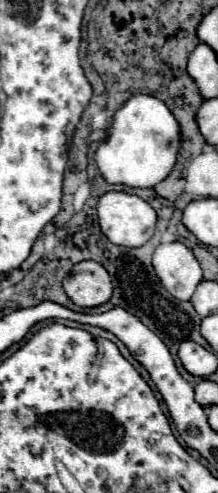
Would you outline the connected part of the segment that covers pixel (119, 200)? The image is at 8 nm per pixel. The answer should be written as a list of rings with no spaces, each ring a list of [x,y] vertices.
[[[109,191],[97,203],[101,231],[121,247],[141,247],[153,237],[155,209],[141,197],[125,191]]]

